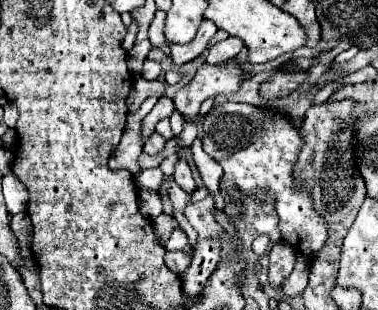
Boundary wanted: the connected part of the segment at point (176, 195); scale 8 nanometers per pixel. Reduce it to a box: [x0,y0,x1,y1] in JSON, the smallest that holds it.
[165,177,197,247]

